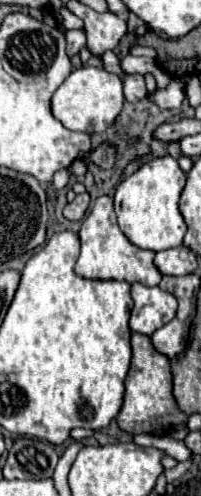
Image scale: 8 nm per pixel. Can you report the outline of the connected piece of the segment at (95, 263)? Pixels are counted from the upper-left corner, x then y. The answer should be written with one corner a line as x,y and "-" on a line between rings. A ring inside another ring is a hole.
110,196
96,198
94,208
88,214
88,218
82,222
78,236
82,242
80,258
76,262
76,274
78,276
88,278
88,280
126,280
128,284
140,282
146,286
158,286
162,274
154,266
154,252
134,246
126,238
126,234
118,228
114,202

